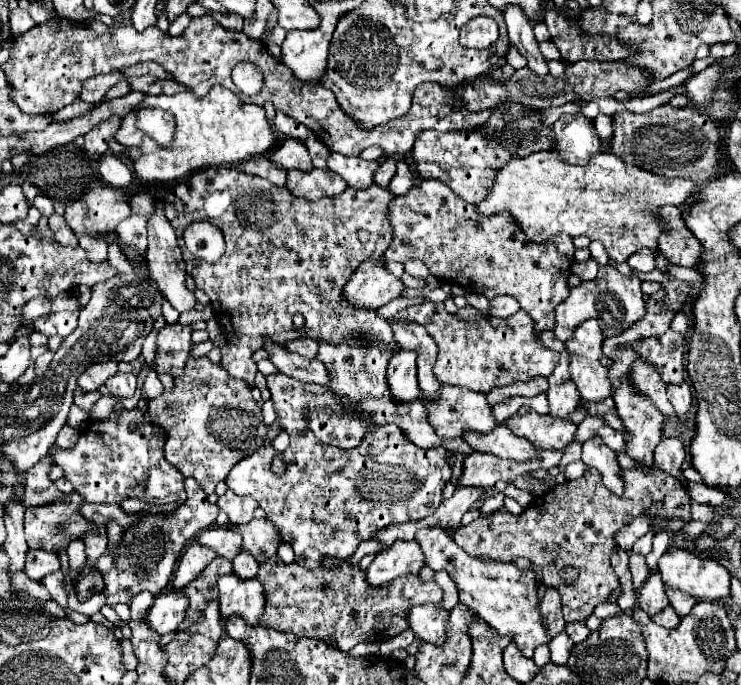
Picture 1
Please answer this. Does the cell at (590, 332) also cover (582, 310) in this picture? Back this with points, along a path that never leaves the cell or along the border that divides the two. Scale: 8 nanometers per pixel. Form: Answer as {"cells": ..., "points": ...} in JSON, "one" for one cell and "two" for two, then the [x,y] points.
{"cells":"two","points":[[565,343],[568,340],[571,340],[571,337],[574,337],[574,330],[580,324],[586,322],[586,320],[597,320],[601,328]]}

